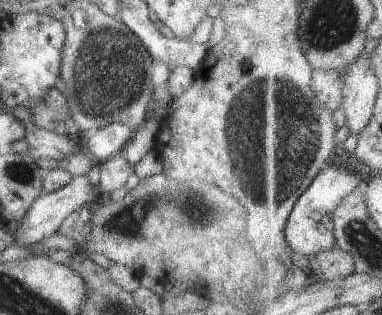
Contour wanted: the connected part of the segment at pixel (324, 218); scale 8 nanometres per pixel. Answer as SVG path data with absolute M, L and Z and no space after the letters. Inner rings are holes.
M329 166L315 177L310 188L297 200L296 207L291 212L286 225L287 243L294 249L298 260L307 261L336 248L334 228L334 212L339 208L341 201L351 195L355 189L363 187L363 177L351 173L343 167Z

